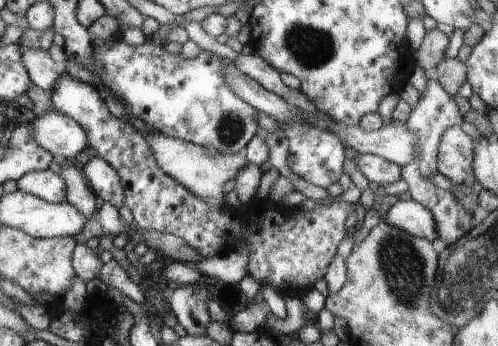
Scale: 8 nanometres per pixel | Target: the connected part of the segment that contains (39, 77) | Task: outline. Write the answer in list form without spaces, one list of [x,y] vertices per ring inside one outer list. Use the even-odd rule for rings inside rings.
[[[20,47],[21,61],[28,71],[32,83],[48,94],[54,90],[55,82],[67,71],[64,62],[55,62],[49,52],[43,48]]]

